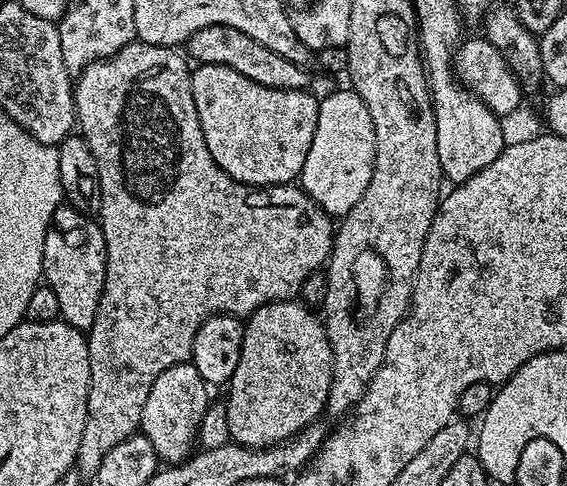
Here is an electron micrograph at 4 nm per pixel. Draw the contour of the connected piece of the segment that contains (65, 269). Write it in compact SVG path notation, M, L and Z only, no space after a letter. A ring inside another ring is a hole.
M65 203L58 206L44 235L42 276L44 284L56 291L56 300L60 303L59 318L72 327L89 331L100 307L106 278L106 244L102 226L93 216L76 211Z

